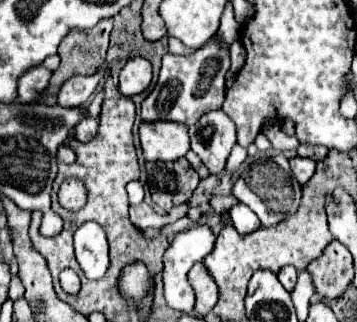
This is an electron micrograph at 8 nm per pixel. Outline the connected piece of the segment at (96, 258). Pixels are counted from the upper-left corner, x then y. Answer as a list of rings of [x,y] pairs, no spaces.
[[[84,222],[74,232],[74,248],[84,274],[106,274],[110,264],[108,240],[104,228],[98,222]]]

